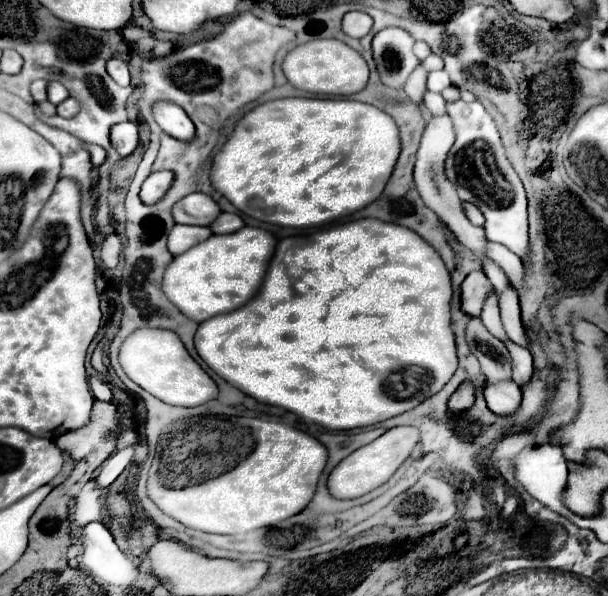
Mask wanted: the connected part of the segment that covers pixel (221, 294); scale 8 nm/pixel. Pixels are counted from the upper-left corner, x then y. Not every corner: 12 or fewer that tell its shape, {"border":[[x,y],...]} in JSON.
{"border":[[251,226],[173,258],[161,290],[203,322],[259,290],[277,240]]}

